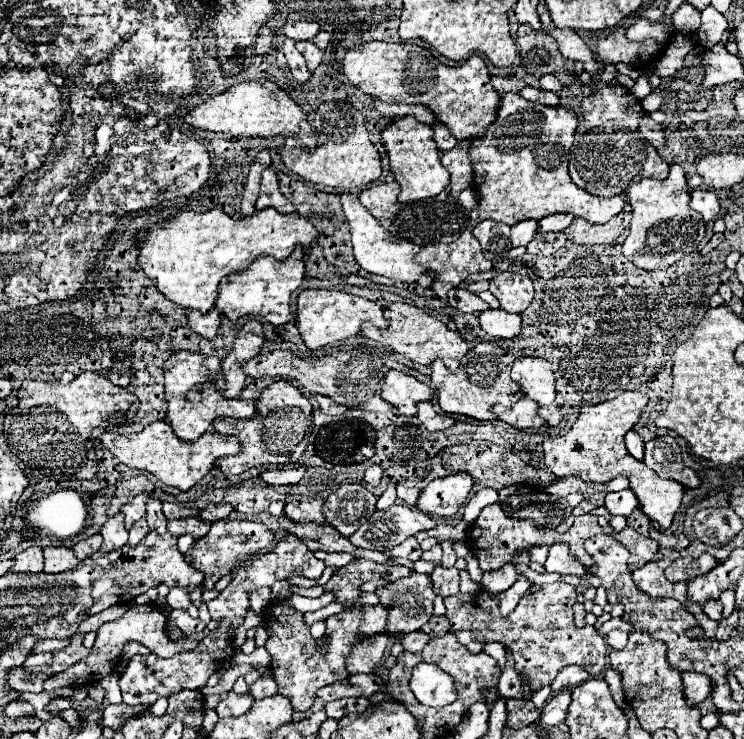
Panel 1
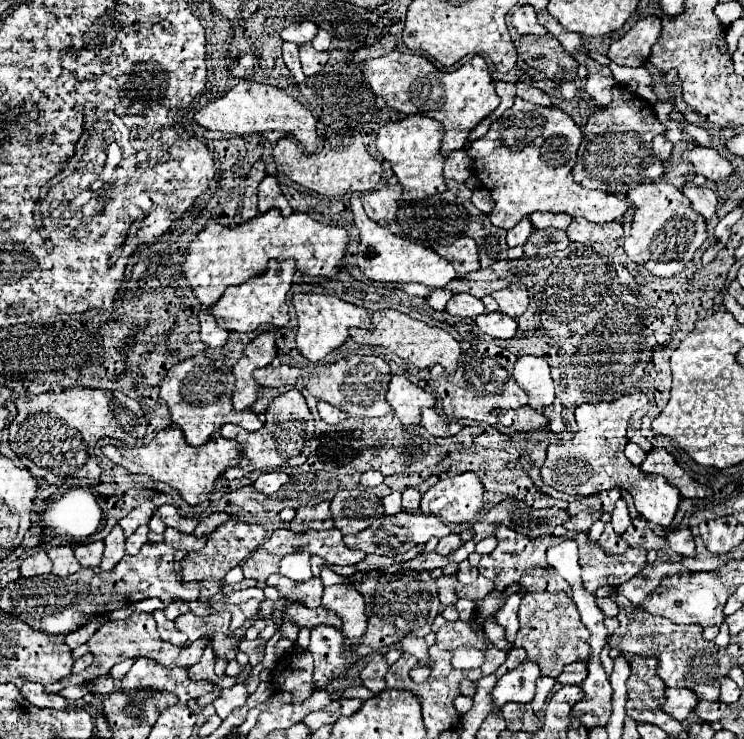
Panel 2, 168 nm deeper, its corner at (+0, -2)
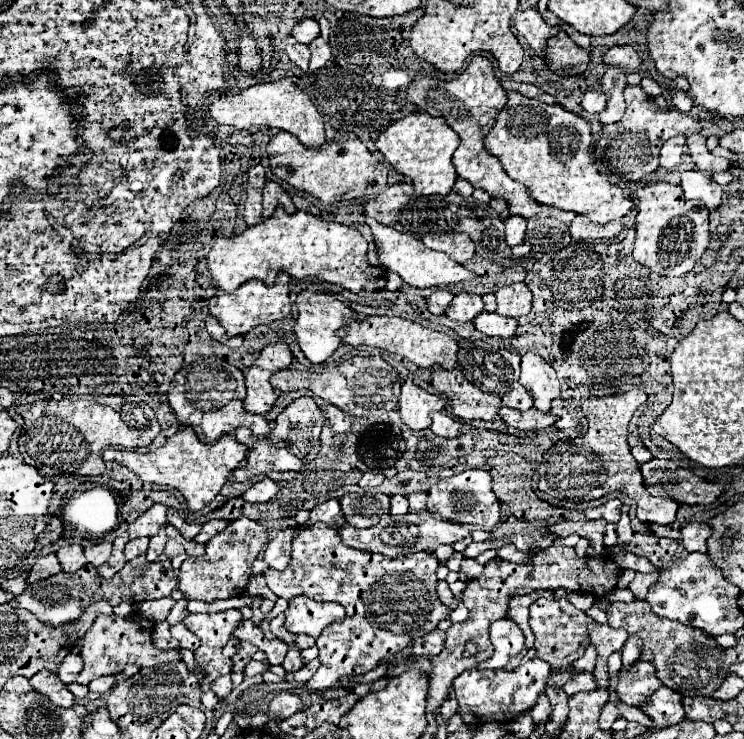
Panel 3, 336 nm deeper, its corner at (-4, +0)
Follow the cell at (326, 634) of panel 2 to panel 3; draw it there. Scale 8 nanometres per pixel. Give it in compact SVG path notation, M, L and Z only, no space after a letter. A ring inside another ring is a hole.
M313 524L295 536L289 566L281 572L267 570L267 586L285 600L305 594L313 600L337 602L347 612L341 624L329 624L317 638L321 668L307 682L307 688L329 690L339 684L343 674L375 670L385 658L407 648L411 640L435 630L449 612L435 592L437 568L439 560L429 552L387 558L351 548L343 544L339 532L327 524Z

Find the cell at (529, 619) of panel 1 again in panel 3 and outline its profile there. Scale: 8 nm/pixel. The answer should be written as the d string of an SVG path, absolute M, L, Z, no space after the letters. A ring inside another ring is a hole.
M539 598L531 606L531 616L529 616L529 624L531 624L531 630L535 634L537 656L541 660L549 662L551 668L555 668L555 670L569 668L579 656L583 656L585 648L591 644L589 634L587 634L587 626L591 622L593 620L583 610L575 608L567 598L561 598L561 600Z

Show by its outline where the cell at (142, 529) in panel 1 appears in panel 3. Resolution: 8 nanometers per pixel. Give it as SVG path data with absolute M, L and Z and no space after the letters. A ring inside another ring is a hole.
M137 538L137 540L129 540L125 546L125 560L133 560L139 554L145 554L149 546L147 538Z

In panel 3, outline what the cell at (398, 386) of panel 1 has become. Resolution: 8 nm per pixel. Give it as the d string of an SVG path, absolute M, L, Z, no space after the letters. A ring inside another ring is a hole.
M401 380L401 396L397 402L397 412L401 420L413 430L425 430L431 426L431 412L443 410L445 400L437 394L429 394L415 386L411 380Z

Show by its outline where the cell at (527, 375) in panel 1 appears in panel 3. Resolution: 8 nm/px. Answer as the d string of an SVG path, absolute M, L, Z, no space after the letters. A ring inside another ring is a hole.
M525 354L521 358L519 382L531 394L533 406L541 412L549 412L551 402L561 396L561 386L555 370L537 354Z

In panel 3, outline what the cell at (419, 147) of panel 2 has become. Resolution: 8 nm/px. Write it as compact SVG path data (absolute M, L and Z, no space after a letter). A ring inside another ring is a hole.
M413 112L405 118L391 124L375 142L377 150L385 156L385 160L403 176L411 178L415 194L449 194L457 174L451 162L455 148L459 146L459 136L447 126L443 118L433 118L425 112Z

